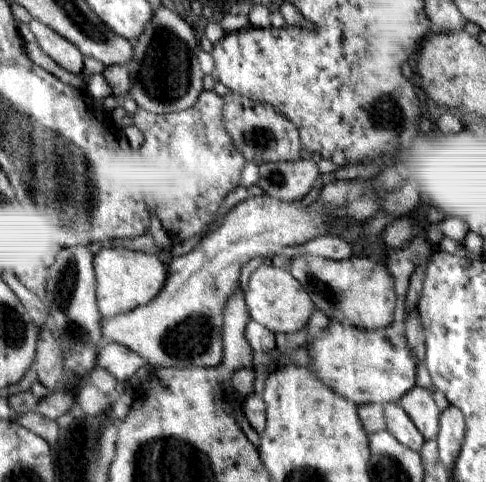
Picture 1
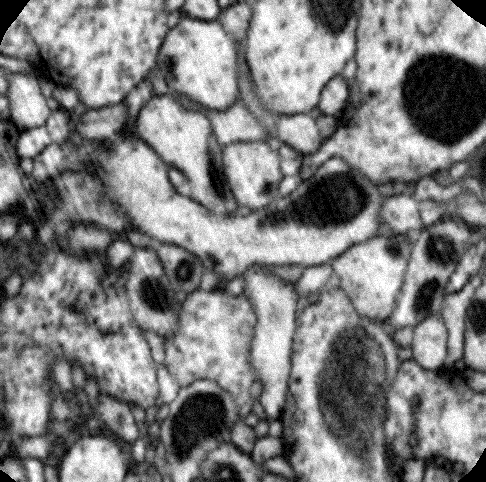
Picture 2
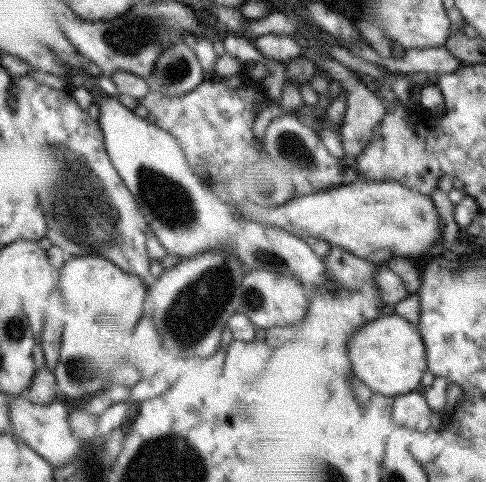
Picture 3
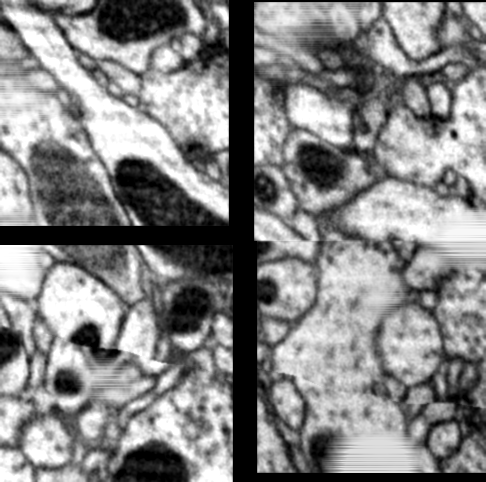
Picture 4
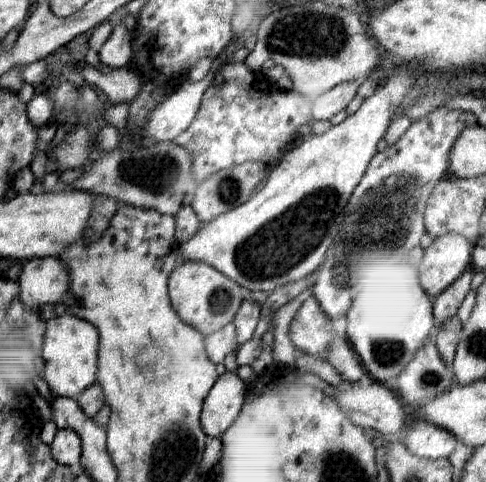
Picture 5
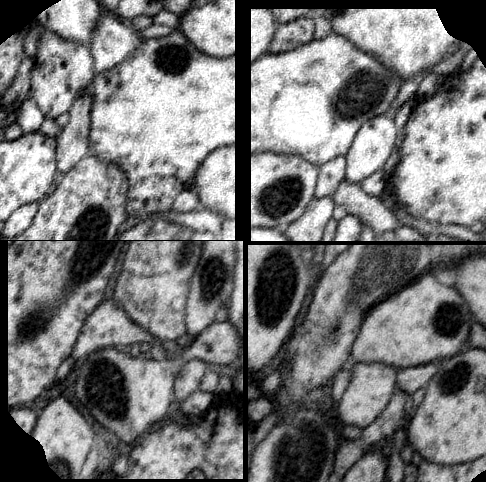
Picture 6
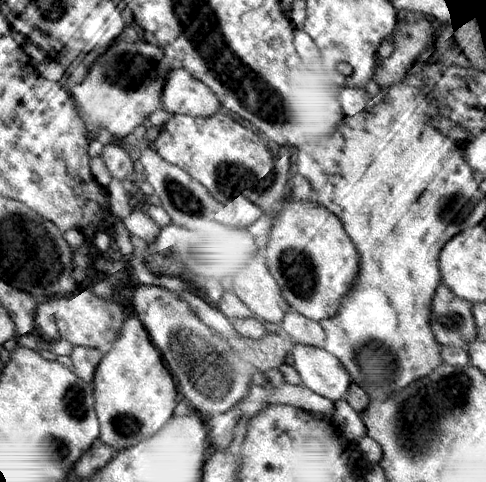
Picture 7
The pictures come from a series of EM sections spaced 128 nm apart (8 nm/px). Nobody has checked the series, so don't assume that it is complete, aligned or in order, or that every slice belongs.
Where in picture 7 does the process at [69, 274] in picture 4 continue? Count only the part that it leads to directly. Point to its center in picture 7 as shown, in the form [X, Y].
[135, 396]

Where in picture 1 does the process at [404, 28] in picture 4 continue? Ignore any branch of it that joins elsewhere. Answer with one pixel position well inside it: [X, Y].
[442, 11]

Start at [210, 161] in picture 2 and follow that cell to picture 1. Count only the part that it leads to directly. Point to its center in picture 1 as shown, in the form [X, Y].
[358, 293]

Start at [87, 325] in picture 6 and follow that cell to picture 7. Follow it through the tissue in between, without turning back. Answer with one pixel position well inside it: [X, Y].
[183, 93]

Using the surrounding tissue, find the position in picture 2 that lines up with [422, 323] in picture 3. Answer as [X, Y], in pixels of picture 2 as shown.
[143, 62]

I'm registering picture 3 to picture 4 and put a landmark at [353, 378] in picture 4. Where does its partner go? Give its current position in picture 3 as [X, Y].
[343, 387]

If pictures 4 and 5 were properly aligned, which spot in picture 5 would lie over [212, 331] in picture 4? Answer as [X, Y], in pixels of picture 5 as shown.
[251, 330]

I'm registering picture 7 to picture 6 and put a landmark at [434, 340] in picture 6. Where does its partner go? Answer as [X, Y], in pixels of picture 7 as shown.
[118, 397]

